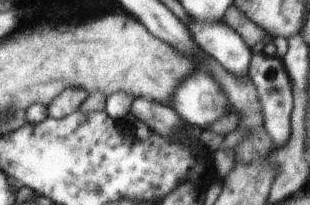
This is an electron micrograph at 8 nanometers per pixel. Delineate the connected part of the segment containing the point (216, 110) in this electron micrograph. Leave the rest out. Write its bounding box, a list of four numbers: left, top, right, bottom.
[165,71,230,130]

